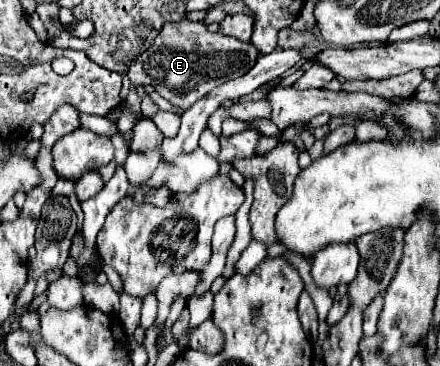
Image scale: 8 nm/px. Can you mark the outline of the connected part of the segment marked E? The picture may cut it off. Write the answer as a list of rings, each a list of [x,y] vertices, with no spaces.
[[[182,20],[176,24],[166,24],[156,36],[154,44],[130,64],[126,76],[130,78],[132,88],[152,84],[162,98],[180,106],[182,110],[188,110],[222,82],[244,76],[252,64],[256,64],[256,58],[258,52],[250,52],[248,42],[226,36],[220,30],[208,32],[204,24]]]

